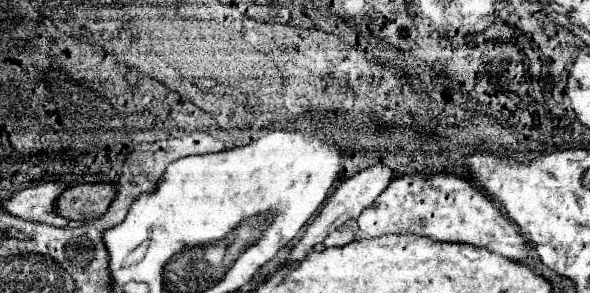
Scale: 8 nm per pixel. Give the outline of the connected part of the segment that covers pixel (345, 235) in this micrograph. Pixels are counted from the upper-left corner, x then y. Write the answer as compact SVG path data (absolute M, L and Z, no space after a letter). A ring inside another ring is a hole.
M337 229L337 231L331 233L331 237L327 237L323 241L323 245L325 247L343 247L343 245L351 243L353 239L355 239L355 235L349 229Z

